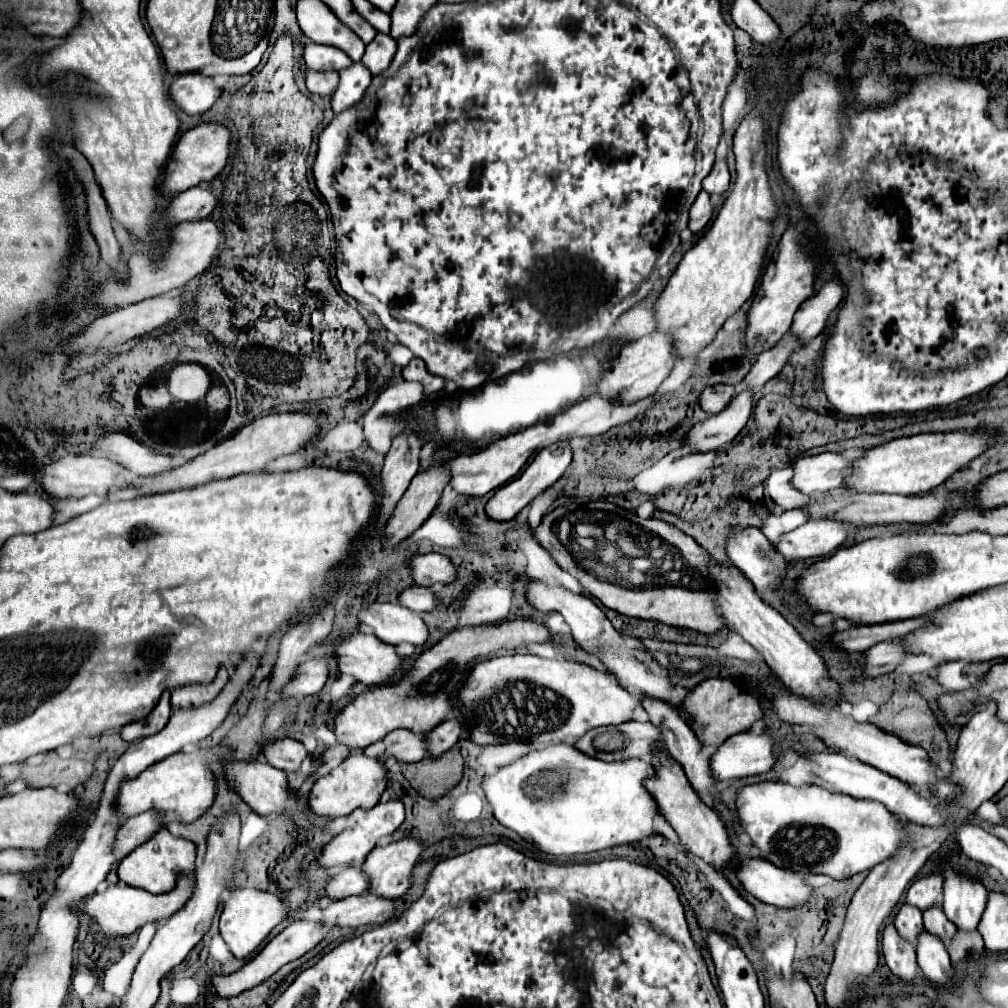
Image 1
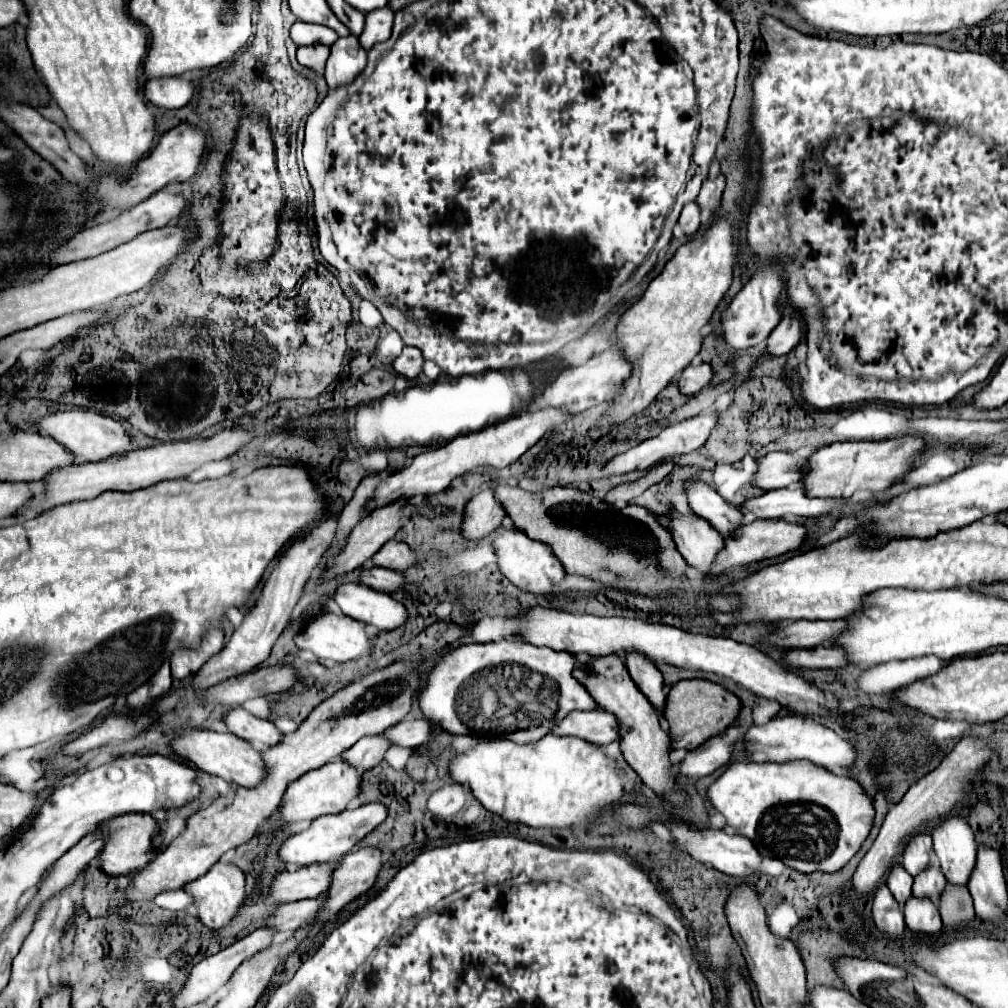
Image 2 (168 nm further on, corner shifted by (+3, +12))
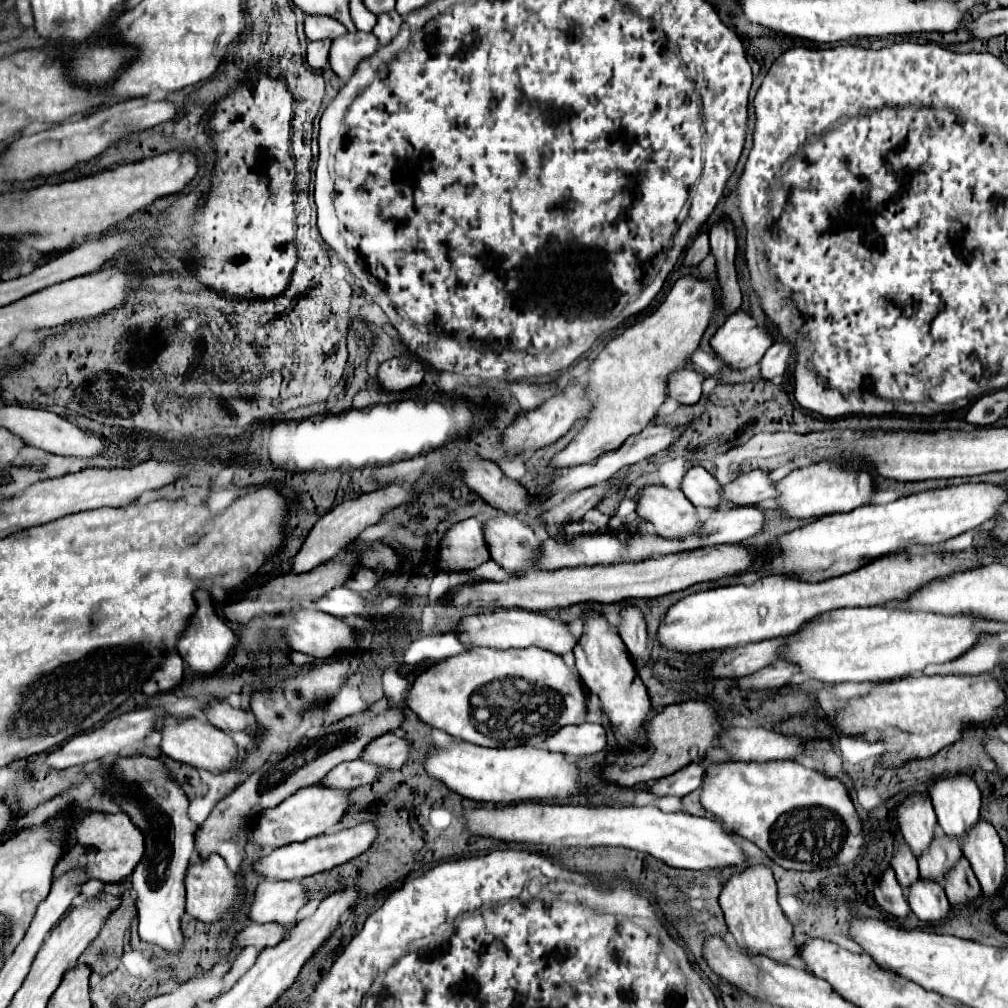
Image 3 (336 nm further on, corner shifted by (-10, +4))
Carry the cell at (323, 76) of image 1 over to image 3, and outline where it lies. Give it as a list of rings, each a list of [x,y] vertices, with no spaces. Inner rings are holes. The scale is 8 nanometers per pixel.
[[[320,39],[320,41],[310,41],[308,43],[308,55],[306,55],[306,59],[308,59],[310,67],[314,67],[314,69],[326,67],[330,43],[332,41],[328,41],[328,39]]]

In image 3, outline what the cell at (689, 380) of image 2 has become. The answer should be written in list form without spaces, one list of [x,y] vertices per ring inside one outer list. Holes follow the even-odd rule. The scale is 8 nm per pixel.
[[[680,369],[668,377],[668,397],[684,405],[694,405],[702,397],[704,377],[694,369]]]

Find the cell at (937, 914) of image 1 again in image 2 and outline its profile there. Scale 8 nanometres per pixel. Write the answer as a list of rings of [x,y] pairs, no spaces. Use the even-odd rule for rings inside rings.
[[[933,865],[933,867],[927,867],[927,871],[923,875],[915,877],[913,895],[919,899],[931,899],[937,903],[941,899],[945,885],[947,885],[947,881],[943,879],[943,873]]]

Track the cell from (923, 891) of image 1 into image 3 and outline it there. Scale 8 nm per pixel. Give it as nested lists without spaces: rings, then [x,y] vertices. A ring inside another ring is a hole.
[[[912,793],[904,797],[896,807],[896,817],[898,817],[898,827],[902,831],[904,841],[910,845],[910,849],[918,857],[934,837],[936,815],[928,795]]]

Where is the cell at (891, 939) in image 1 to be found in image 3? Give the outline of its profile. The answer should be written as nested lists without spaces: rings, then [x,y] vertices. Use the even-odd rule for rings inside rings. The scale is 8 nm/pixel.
[[[892,867],[884,869],[882,877],[880,877],[880,883],[878,887],[874,889],[874,897],[878,901],[878,905],[890,913],[890,915],[896,915],[896,917],[906,917],[910,913],[910,907],[908,907],[908,901],[902,893],[902,887],[892,871]]]

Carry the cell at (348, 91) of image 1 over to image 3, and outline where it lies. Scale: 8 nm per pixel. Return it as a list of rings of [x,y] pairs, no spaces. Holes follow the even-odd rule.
[[[364,31],[346,33],[338,39],[332,39],[330,65],[340,79],[348,79],[354,73],[356,65],[364,57],[372,55],[376,49],[378,49],[378,43],[372,33],[364,33]]]

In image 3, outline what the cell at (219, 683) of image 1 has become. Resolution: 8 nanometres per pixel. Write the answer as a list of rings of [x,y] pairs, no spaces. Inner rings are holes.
[[[198,589],[196,591],[196,611],[188,619],[188,627],[184,627],[184,631],[182,631],[180,639],[178,639],[180,657],[192,667],[192,671],[196,671],[200,675],[206,675],[206,673],[216,671],[226,661],[226,657],[234,649],[234,645],[236,645],[236,635],[216,615],[210,595],[204,589]]]

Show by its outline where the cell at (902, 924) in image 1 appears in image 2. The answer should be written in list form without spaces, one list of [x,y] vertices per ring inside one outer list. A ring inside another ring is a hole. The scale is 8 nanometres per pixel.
[[[895,865],[887,877],[887,887],[893,893],[895,901],[899,901],[899,905],[903,905],[907,899],[911,899],[911,885],[913,879],[911,875],[907,875],[907,871],[903,871],[903,865]]]

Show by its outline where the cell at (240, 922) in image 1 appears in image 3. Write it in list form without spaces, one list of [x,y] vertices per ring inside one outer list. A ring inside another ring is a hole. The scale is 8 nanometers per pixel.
[[[216,853],[208,855],[204,861],[190,863],[184,877],[184,889],[186,889],[186,913],[204,923],[218,921],[238,899],[236,875],[228,869],[226,861]]]

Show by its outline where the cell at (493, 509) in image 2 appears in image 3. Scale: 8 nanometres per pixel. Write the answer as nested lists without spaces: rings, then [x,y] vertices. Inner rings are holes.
[[[472,517],[454,523],[444,533],[434,565],[442,573],[468,573],[488,559],[482,523]]]

